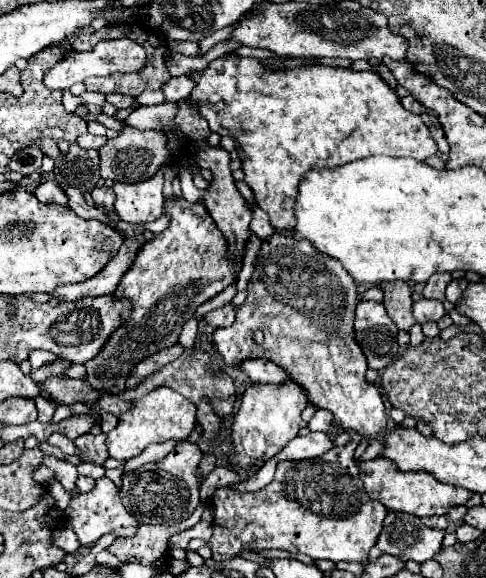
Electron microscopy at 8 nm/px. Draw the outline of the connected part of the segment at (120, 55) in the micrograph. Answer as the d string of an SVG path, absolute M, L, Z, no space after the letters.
M110 39L100 41L92 51L88 53L74 53L66 59L58 61L44 77L44 85L48 89L70 89L74 83L82 83L84 79L92 75L110 75L110 73L136 73L142 71L148 63L146 51L132 39Z

